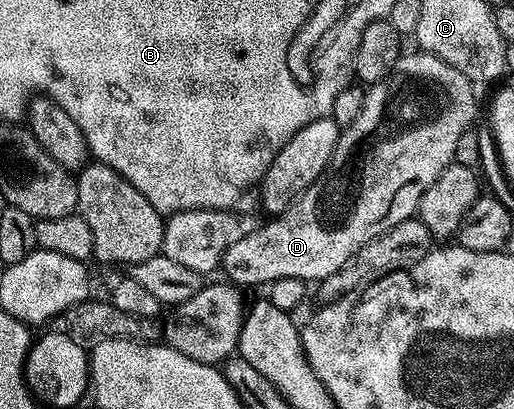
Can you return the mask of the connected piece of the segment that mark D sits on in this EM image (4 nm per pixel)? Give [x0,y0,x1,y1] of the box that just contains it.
[223,51,477,287]

